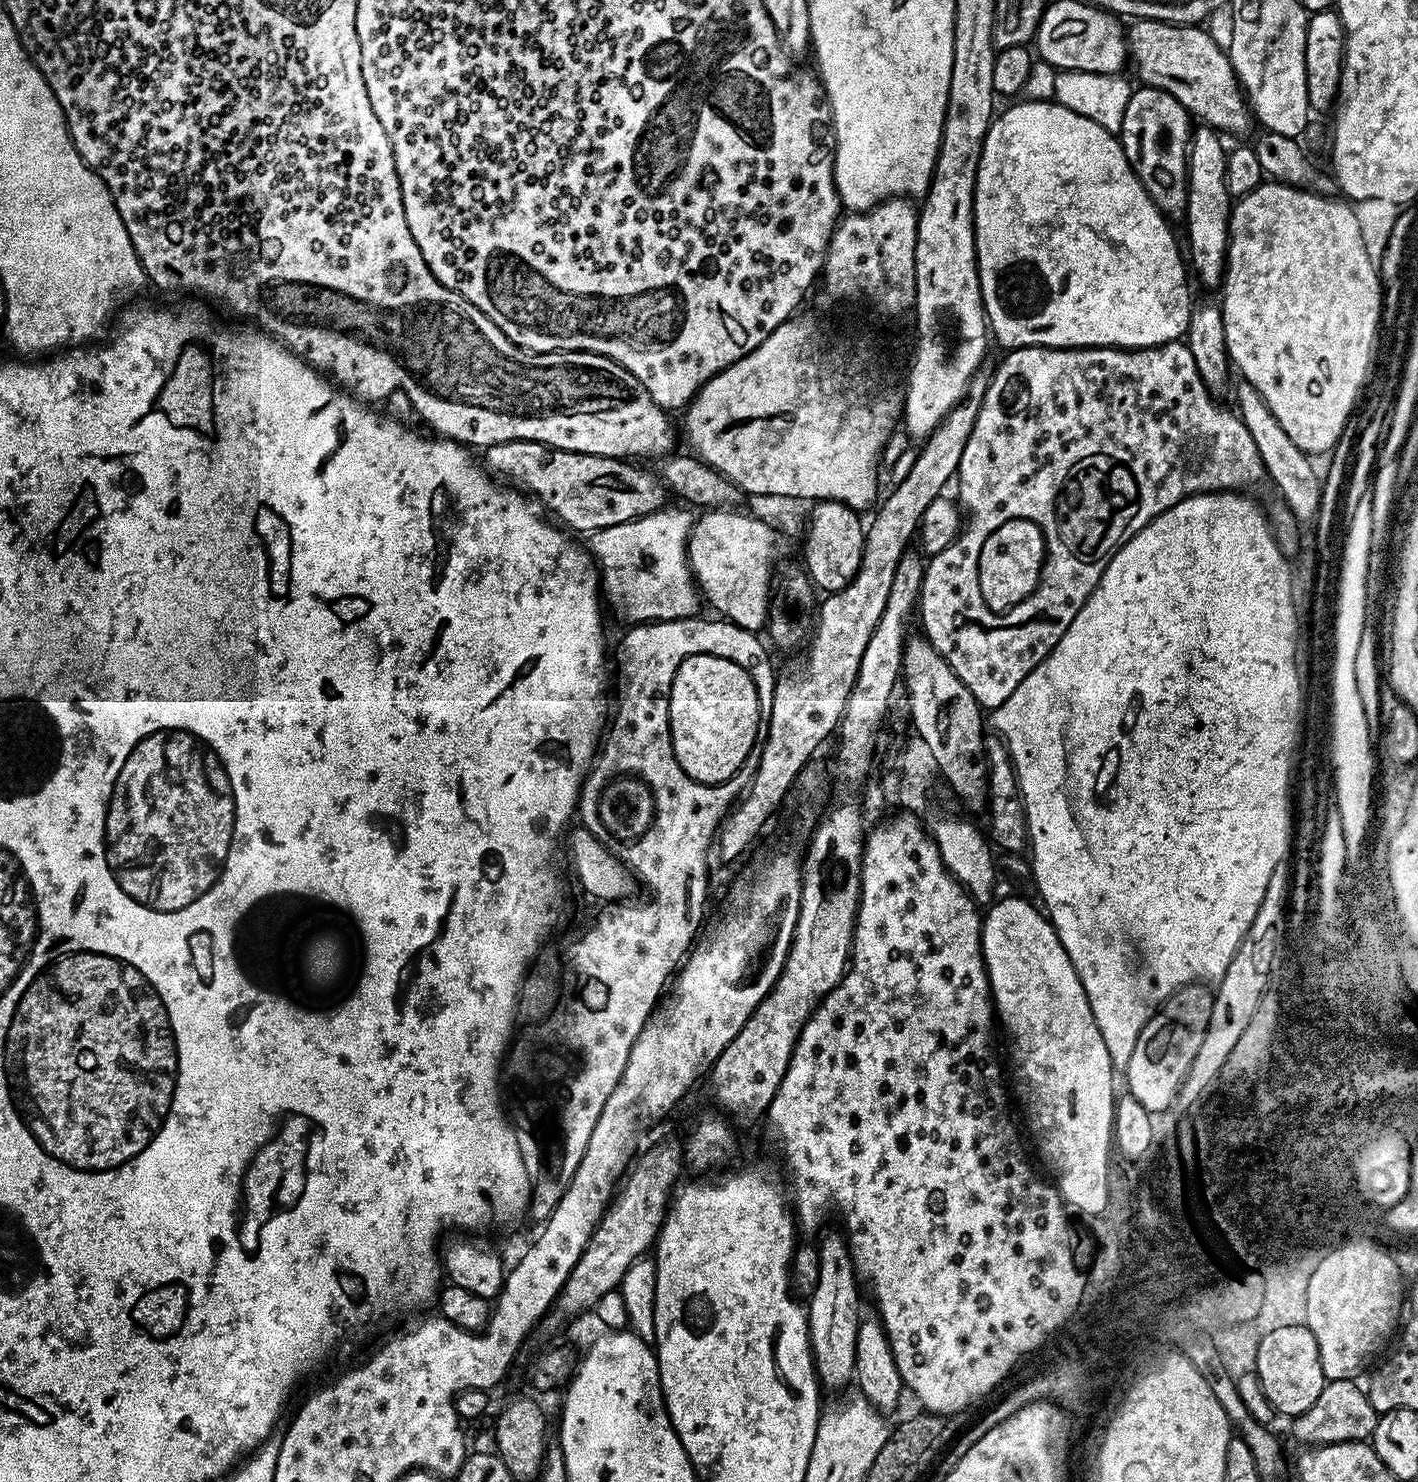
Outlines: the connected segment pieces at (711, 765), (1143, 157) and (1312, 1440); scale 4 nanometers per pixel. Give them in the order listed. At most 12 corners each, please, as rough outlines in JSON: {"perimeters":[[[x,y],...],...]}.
{"perimeters":[[[698,656],[672,701],[682,770],[721,785],[768,728],[756,676]],[[1137,87],[1118,139],[1146,194],[1186,210],[1193,121],[1182,102]],[[1330,1380],[1292,1432],[1304,1446],[1367,1441],[1378,1414],[1356,1380]]]}

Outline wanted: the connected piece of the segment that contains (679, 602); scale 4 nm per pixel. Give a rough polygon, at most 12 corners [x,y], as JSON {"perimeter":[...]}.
{"perimeter":[[659,512],[591,533],[603,599],[629,625],[687,620],[702,597]]}

